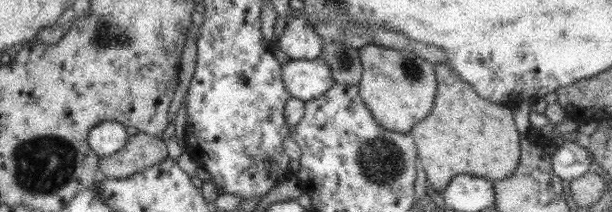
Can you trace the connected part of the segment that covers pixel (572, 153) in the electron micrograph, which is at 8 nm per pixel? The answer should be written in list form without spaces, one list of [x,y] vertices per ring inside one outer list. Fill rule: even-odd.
[[[561,141],[558,143],[558,149],[551,156],[550,165],[560,179],[572,182],[588,173],[594,163],[591,163],[589,153],[580,144],[574,141]]]

